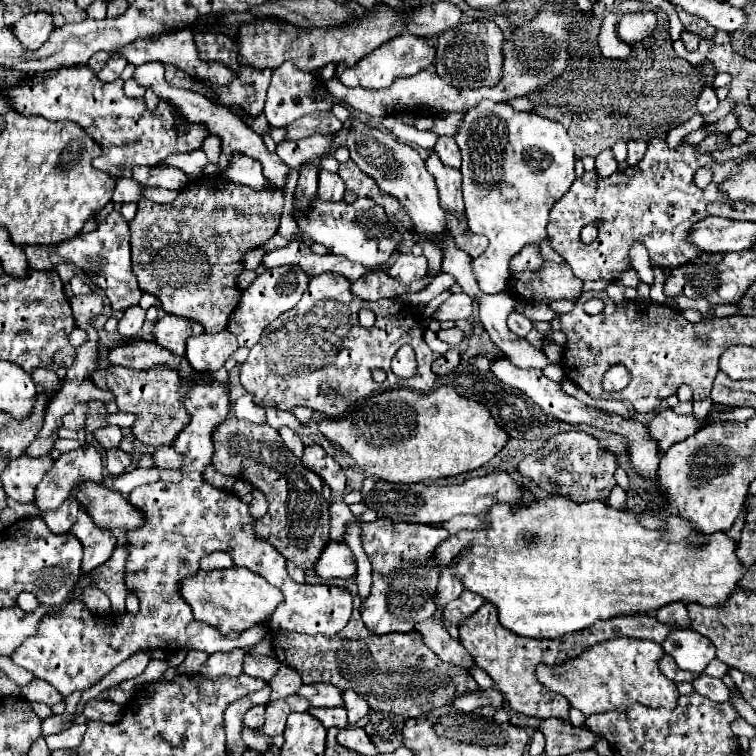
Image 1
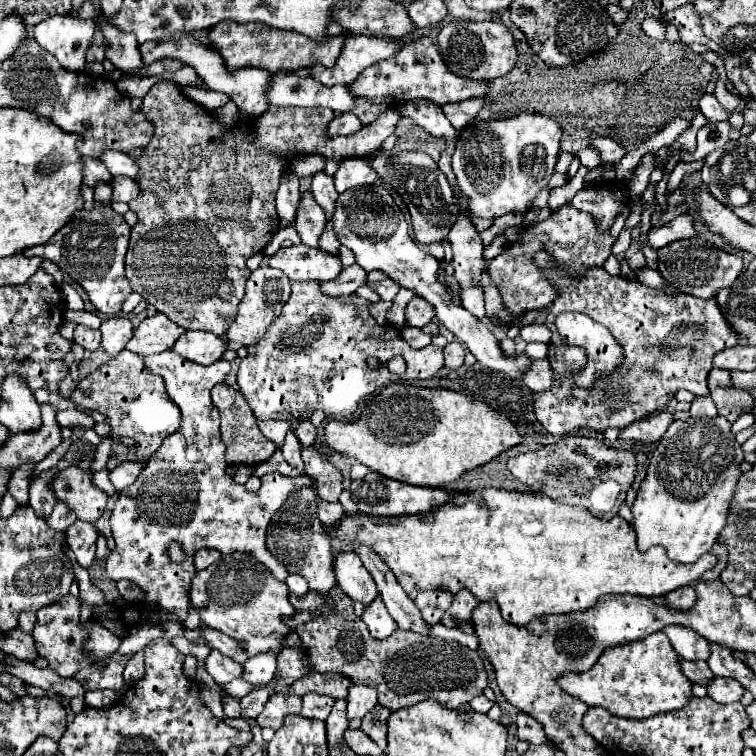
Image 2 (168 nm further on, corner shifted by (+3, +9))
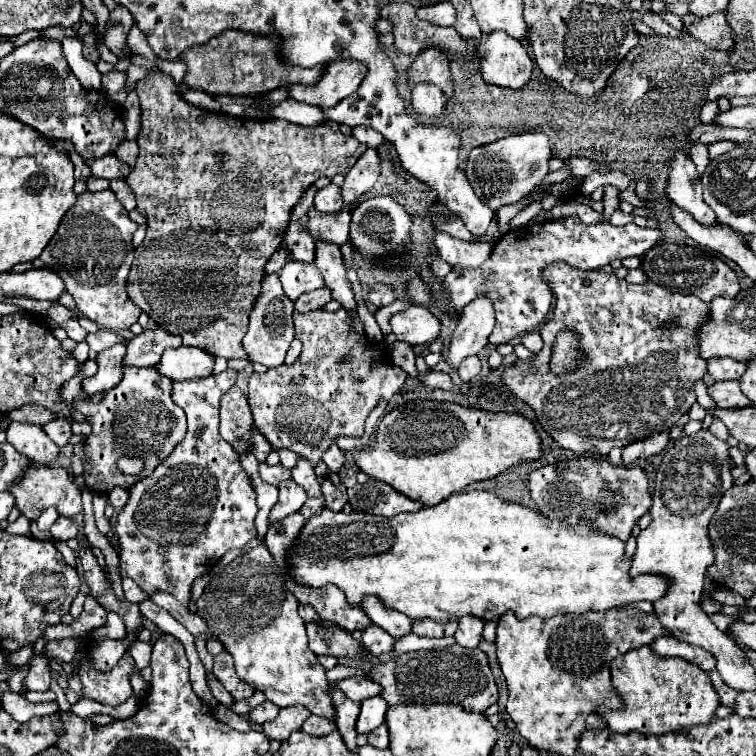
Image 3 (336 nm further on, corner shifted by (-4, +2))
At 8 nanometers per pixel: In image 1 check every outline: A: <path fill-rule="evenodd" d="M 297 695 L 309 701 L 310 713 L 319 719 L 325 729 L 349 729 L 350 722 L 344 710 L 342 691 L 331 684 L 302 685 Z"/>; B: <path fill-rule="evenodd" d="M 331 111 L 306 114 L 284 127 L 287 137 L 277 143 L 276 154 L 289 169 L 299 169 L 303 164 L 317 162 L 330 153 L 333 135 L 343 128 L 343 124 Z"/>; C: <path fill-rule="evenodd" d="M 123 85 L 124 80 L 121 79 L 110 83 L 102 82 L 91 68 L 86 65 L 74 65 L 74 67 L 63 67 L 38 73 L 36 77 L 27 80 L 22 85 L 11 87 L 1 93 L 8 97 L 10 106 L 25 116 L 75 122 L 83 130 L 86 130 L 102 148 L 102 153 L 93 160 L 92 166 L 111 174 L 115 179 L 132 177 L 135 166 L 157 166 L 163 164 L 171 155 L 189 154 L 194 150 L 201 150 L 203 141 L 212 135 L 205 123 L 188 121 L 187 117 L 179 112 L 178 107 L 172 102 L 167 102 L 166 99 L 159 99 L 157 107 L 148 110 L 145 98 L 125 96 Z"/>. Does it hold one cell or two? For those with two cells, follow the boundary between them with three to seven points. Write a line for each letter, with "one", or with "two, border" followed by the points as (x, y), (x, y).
A: two, border (343, 707), (324, 706), (310, 709)
B: two, border (332, 135), (314, 134), (294, 140), (286, 140)
C: one

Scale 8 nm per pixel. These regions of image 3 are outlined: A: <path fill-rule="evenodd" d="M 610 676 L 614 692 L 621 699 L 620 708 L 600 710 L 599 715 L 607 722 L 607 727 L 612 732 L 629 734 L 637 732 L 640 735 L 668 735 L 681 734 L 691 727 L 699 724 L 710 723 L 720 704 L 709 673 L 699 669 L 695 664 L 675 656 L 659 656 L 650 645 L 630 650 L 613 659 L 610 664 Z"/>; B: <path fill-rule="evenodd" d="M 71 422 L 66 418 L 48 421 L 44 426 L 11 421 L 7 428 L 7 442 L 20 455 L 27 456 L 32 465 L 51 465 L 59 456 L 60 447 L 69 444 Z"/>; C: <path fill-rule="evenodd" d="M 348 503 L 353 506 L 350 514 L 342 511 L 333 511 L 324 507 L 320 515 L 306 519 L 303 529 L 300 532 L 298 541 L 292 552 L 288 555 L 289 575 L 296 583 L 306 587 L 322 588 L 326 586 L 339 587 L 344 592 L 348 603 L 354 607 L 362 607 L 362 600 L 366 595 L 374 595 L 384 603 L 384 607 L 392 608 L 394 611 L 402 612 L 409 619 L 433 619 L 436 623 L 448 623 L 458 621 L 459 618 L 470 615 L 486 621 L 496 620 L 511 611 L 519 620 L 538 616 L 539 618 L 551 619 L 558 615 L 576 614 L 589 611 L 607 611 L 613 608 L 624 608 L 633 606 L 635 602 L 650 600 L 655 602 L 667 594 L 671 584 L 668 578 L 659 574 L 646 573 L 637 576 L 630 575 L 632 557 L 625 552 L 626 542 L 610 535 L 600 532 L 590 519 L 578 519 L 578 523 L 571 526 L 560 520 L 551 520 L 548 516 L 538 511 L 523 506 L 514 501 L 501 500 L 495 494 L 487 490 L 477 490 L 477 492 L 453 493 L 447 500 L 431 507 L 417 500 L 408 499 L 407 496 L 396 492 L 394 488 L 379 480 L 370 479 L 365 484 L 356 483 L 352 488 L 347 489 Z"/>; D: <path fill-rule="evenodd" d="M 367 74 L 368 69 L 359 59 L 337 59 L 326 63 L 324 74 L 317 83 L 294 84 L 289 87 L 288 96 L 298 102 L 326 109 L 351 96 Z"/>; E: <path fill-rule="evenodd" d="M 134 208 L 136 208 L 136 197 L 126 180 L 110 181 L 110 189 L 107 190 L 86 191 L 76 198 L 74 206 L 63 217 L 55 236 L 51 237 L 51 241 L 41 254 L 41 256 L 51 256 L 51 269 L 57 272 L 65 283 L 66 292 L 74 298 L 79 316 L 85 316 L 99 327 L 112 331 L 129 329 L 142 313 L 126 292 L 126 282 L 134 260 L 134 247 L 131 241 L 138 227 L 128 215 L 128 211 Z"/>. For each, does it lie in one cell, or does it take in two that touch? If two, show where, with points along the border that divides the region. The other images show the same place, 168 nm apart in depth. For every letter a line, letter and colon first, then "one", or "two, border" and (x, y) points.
A: one
B: two, border (43, 426), (42, 429), (60, 446)
C: two, border (424, 507), (414, 512), (402, 512), (392, 517), (353, 511)
D: one
E: two, border (109, 189), (114, 193), (116, 199), (128, 210)

